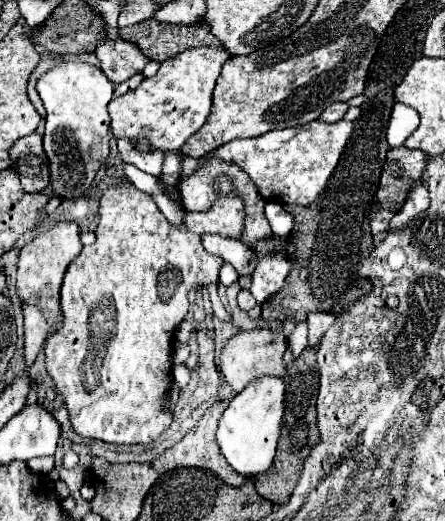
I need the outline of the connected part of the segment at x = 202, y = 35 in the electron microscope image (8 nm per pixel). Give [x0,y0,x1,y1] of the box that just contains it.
[118,18,222,64]

